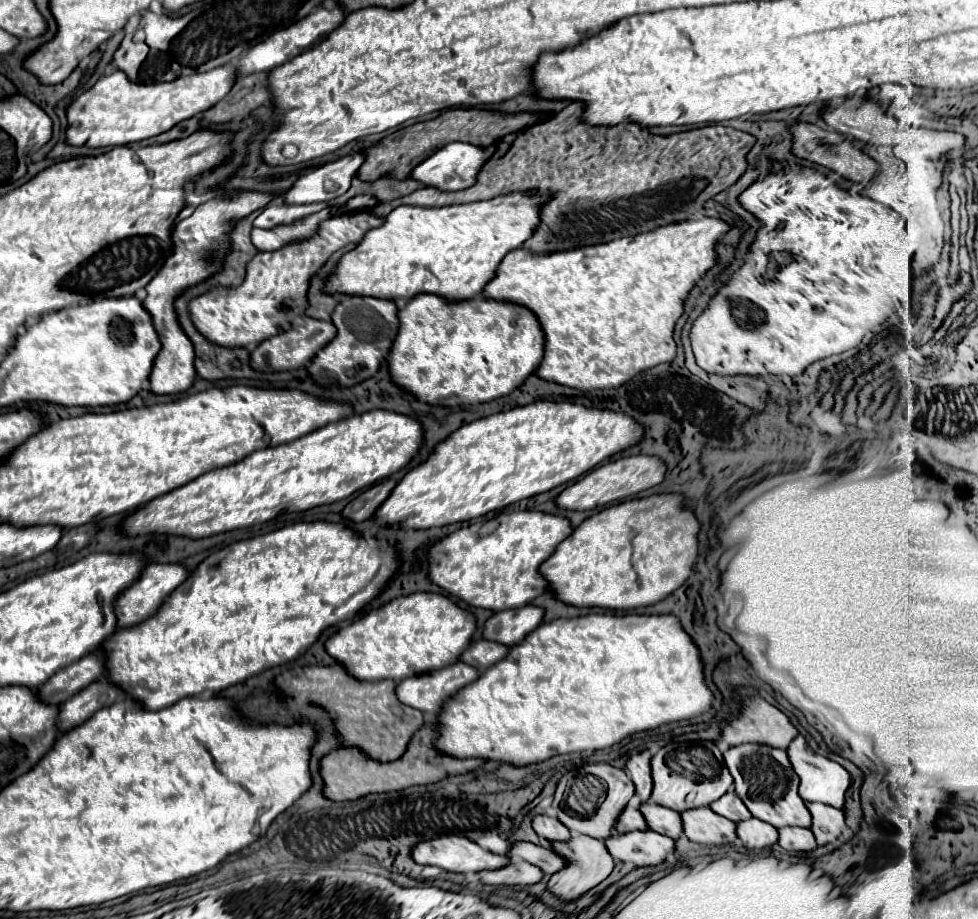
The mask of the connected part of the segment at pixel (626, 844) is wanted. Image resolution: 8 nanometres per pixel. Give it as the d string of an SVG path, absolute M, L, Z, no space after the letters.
M647 829L611 835L605 839L605 847L615 861L631 861L633 865L643 867L661 863L665 855L675 849L675 841Z

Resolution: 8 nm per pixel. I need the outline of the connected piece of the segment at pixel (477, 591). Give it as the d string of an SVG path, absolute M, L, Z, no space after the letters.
M501 513L497 521L499 527L483 539L479 539L479 523L475 523L443 537L427 551L427 575L435 585L463 599L471 607L489 611L517 609L545 593L549 587L539 575L539 565L565 537L571 535L569 521L549 513Z

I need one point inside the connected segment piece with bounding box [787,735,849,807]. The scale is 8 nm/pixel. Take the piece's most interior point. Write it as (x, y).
(821, 780)

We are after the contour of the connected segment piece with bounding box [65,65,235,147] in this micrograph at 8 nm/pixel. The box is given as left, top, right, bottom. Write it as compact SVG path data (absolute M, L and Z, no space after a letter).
M227 65L223 69L213 69L211 73L195 73L159 85L131 85L119 71L105 75L67 107L65 141L75 147L115 147L161 135L179 121L203 113L203 109L215 105L219 97L225 97L227 89L235 83L231 73L235 73L235 69Z

